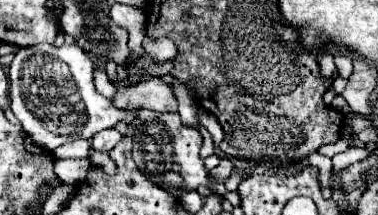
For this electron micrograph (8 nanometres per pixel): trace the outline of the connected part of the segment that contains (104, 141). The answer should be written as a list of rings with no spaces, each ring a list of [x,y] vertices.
[[[105,129],[105,131],[99,131],[93,139],[91,139],[91,147],[95,151],[101,151],[101,153],[109,153],[119,141],[121,141],[121,133],[115,131],[115,129]]]

